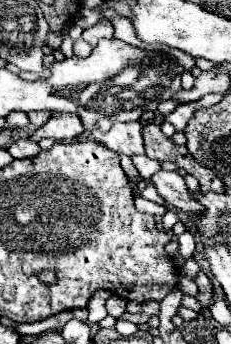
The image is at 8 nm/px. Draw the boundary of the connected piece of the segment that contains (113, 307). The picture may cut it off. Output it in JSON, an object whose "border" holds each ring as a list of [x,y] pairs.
{"border":[[[111,295],[111,297],[107,299],[107,311],[109,311],[109,315],[113,315],[113,317],[121,317],[121,315],[125,313],[125,305],[127,305],[127,301],[125,301],[125,299],[117,299],[115,295]]]}

